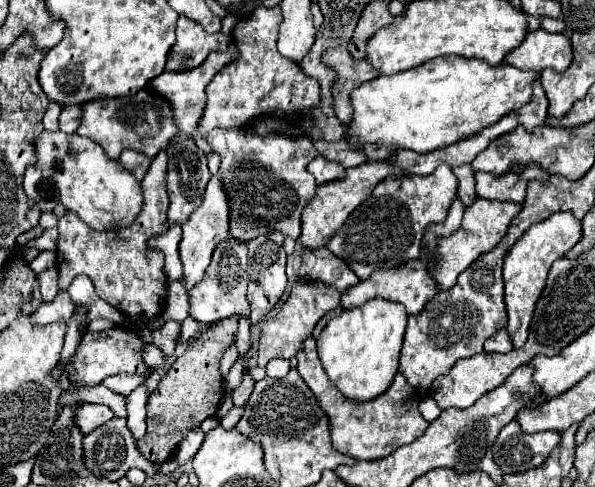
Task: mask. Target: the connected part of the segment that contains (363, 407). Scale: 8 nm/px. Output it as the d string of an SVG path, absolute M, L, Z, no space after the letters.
M312 337L304 341L304 347L298 351L296 359L298 359L298 365L296 365L298 373L316 395L322 411L328 415L332 447L336 447L340 453L352 459L374 461L378 457L390 455L396 447L418 439L428 429L430 423L418 411L418 403L420 403L418 391L414 391L414 387L406 383L402 373L396 373L392 385L382 397L376 397L366 403L356 403L356 401L348 401L346 397L342 397L342 393L334 387L334 383L330 383L328 375L324 373L320 365L320 359L316 353L316 341Z

